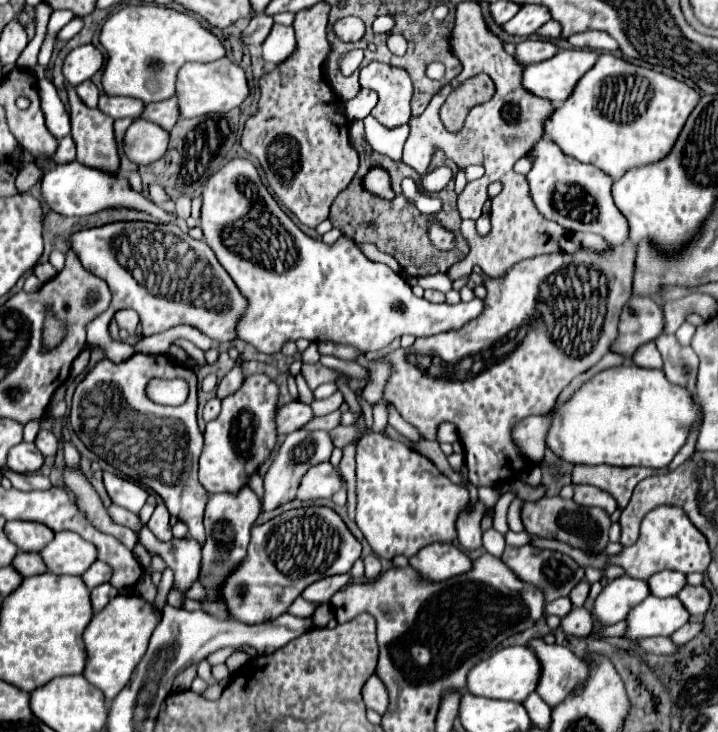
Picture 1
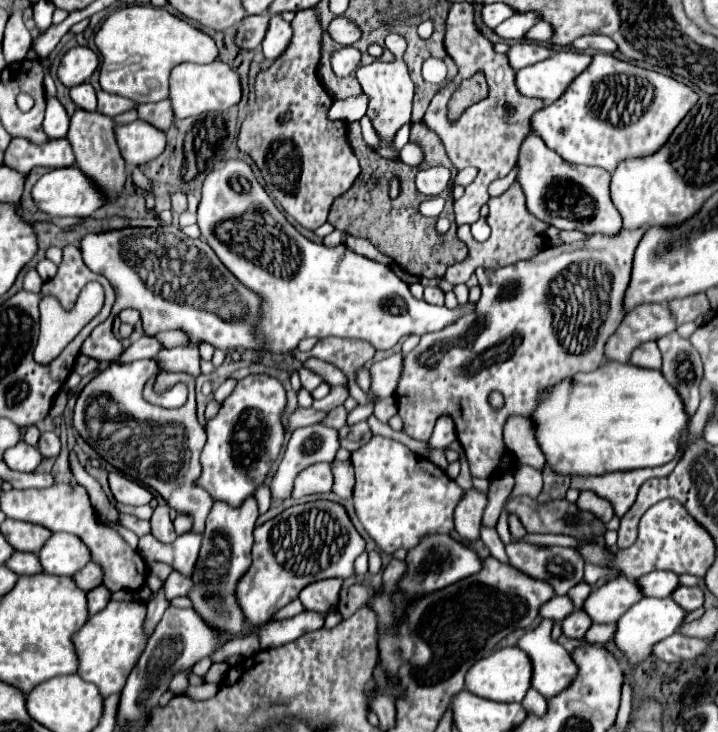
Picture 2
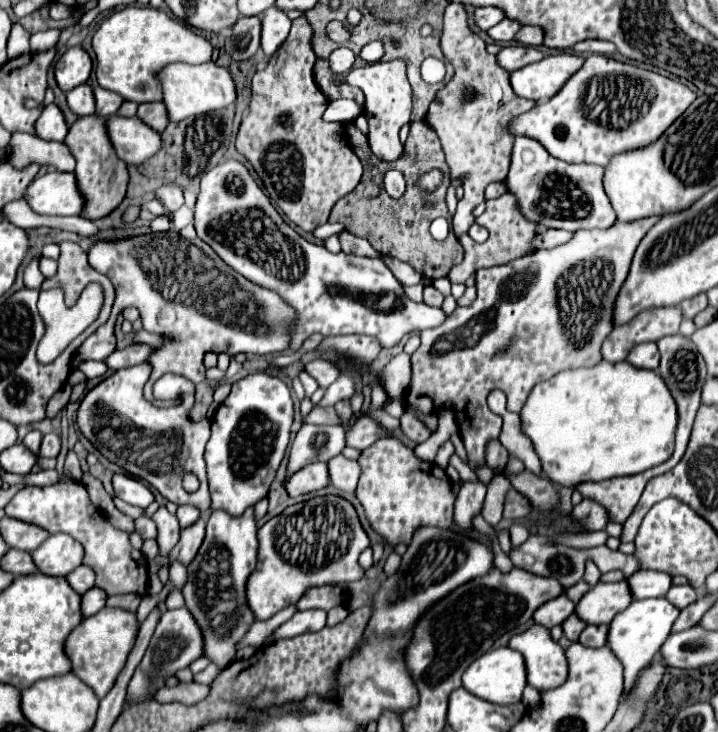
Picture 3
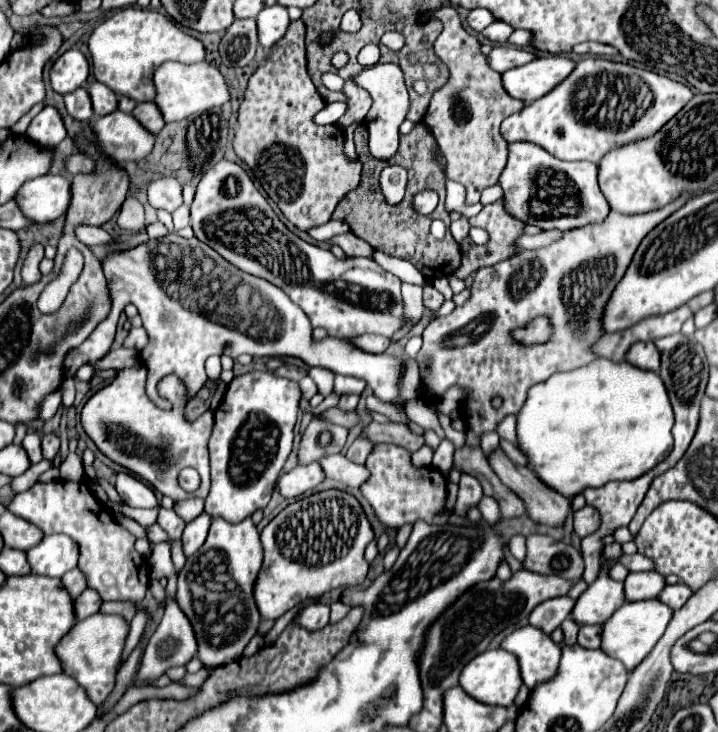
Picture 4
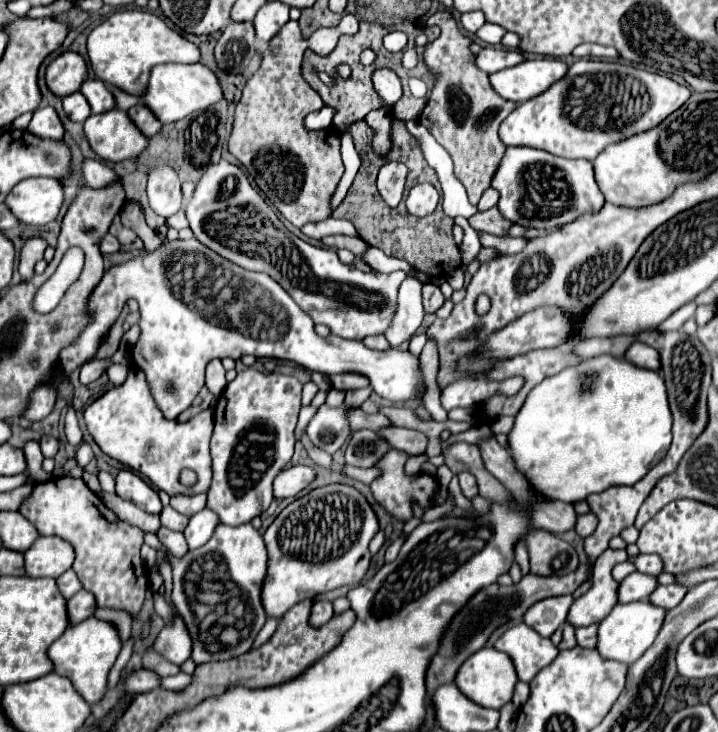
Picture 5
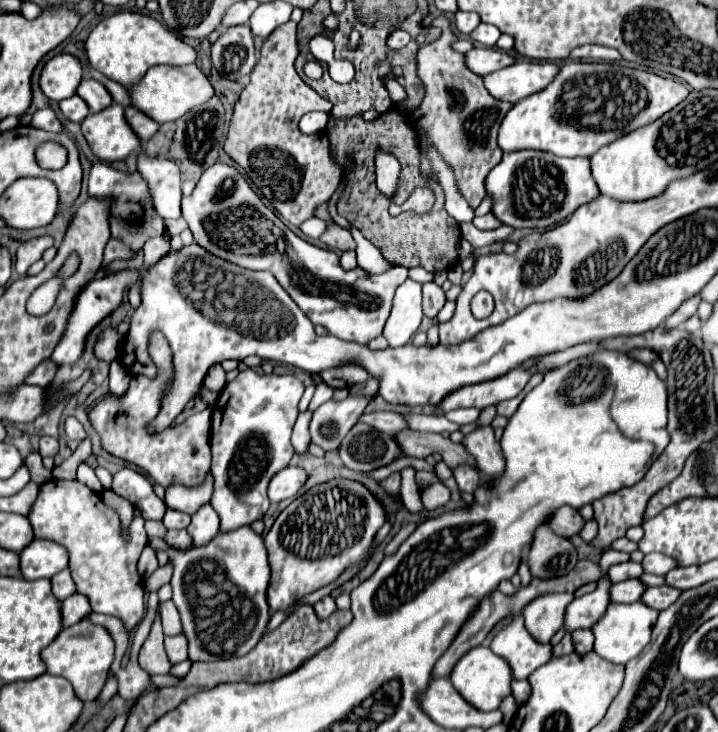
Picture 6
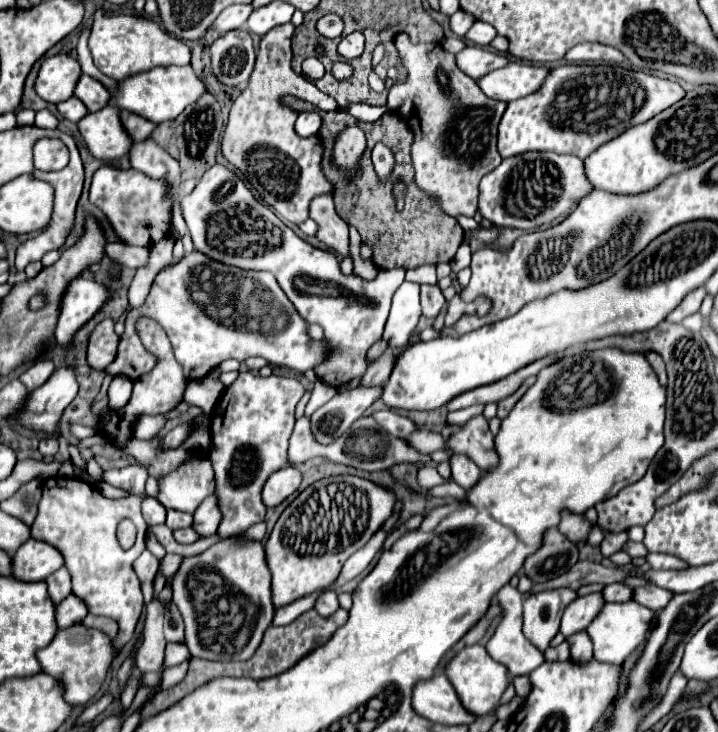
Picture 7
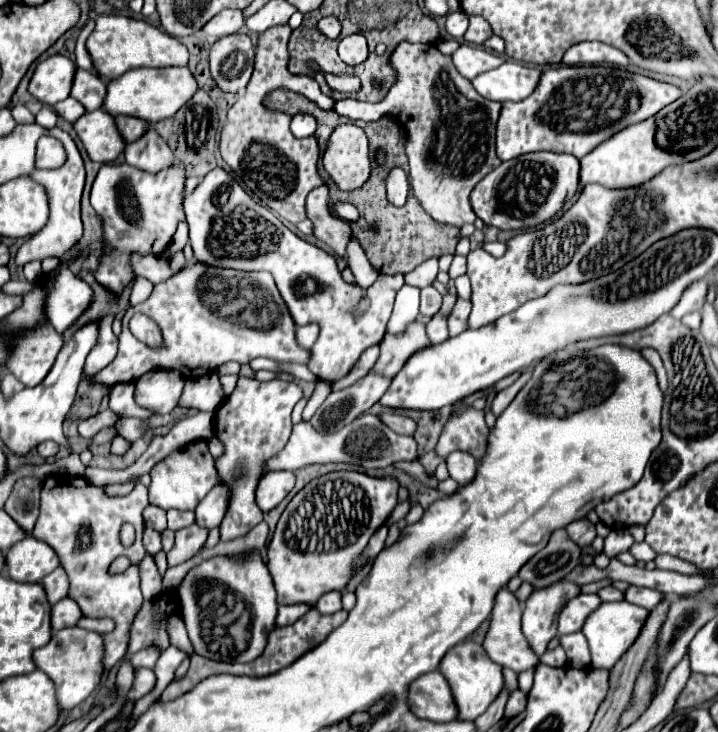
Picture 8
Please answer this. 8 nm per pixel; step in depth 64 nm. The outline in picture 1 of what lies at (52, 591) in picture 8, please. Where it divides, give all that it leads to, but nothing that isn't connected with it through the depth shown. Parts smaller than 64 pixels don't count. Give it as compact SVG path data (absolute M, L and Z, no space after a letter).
M98 560L96 564L92 564L92 568L88 568L88 572L84 572L82 580L88 588L94 588L94 586L100 586L100 584L108 582L110 578L112 578L112 568Z

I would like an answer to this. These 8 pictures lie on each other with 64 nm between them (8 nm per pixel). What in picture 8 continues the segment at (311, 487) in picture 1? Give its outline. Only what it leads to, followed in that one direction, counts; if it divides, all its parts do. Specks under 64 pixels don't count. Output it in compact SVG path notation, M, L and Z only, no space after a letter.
M288 470L268 472L260 480L258 490L256 490L256 502L260 504L262 512L276 508L288 496L288 492L294 488L294 484L296 484L294 472L288 472Z

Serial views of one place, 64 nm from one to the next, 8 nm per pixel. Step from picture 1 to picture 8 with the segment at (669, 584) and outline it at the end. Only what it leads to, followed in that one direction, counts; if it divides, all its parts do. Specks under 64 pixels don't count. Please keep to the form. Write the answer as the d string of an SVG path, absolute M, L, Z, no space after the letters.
M606 586L598 592L598 596L602 598L602 602L614 602L614 600L624 600L624 592L620 592L614 586Z

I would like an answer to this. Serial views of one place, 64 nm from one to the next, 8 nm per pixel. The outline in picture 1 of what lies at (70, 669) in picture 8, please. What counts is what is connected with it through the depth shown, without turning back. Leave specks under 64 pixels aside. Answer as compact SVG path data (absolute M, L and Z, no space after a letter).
M116 596L112 602L94 614L92 622L84 630L84 644L88 654L88 664L84 670L84 678L100 688L108 702L114 700L114 696L128 684L136 664L144 658L148 640L154 632L154 628L160 624L162 612L146 602L140 596Z

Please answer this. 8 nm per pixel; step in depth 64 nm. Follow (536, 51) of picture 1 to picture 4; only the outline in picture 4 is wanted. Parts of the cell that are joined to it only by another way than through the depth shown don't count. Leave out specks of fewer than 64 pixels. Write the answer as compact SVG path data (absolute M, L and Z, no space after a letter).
M502 44L502 46L494 46L494 50L488 54L488 62L492 64L492 68L496 72L506 72L510 68L518 68L522 64L528 64L536 58L536 54L532 50L524 50L524 48L516 48L512 44Z

